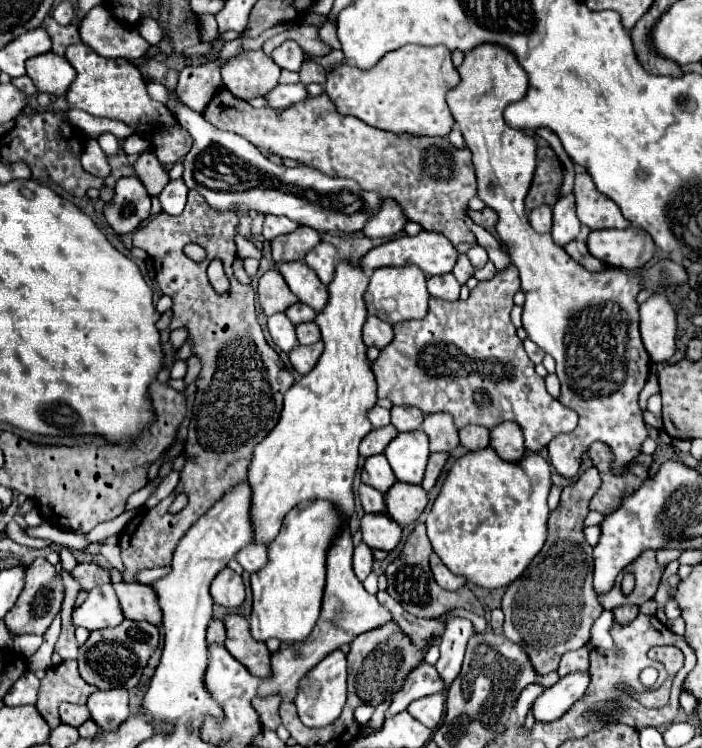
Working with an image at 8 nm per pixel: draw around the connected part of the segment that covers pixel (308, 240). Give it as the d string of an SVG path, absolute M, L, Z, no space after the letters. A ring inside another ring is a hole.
M300 227L300 231L272 239L272 259L276 265L286 261L302 261L306 253L318 245L318 241L318 231L314 231L312 227Z

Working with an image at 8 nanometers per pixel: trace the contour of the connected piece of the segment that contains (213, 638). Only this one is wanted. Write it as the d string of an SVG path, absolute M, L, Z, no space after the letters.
M210 621L206 641L208 643L220 643L220 645L224 645L224 641L226 641L226 627L224 627L222 621Z

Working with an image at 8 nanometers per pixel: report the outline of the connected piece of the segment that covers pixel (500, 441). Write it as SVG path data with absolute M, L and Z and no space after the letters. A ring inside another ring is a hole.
M504 421L504 423L496 425L490 431L490 445L496 449L496 453L504 461L510 461L510 463L520 461L526 455L522 429L514 421Z

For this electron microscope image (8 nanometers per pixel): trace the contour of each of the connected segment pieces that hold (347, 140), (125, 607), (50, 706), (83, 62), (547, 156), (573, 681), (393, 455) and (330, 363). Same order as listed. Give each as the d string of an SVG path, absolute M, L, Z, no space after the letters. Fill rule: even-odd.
M226 87L218 89L212 97L212 101L206 105L202 115L218 129L224 131L236 131L238 135L246 137L250 143L254 143L260 151L280 155L284 159L300 161L308 167L318 169L320 173L332 173L336 177L354 179L362 191L376 191L378 195L392 197L406 213L410 221L420 223L426 231L442 233L454 246L460 243L475 243L476 237L466 223L462 223L462 207L470 201L470 197L476 195L476 177L472 167L472 155L468 149L456 149L448 137L426 137L426 135L394 135L390 131L374 129L366 125L364 121L340 115L334 109L334 103L326 93L318 97L308 97L302 103L296 103L284 111L272 111L272 107L254 109L248 101L242 101L234 97Z
M114 583L120 599L124 617L134 621L148 621L154 625L162 623L162 609L158 607L158 595L152 585L144 583Z
M62 661L58 667L48 669L44 679L40 681L36 709L50 725L50 729L54 729L62 723L58 715L58 705L62 701L86 705L88 695L94 691L96 687L80 677L76 661Z
M84 43L70 45L64 55L70 65L76 69L76 79L66 93L66 101L70 109L82 109L94 117L106 117L126 123L136 131L136 135L148 135L148 145L152 153L158 157L162 165L172 165L180 161L192 147L192 137L188 131L176 121L176 117L168 111L166 105L152 101L144 89L142 73L128 59L106 59L100 57Z
M550 147L538 149L536 173L528 191L528 209L538 205L554 205L558 199L558 187L562 183L562 167Z
M572 671L564 675L556 685L548 687L534 701L534 717L538 721L554 721L558 715L564 715L588 689L590 673L588 671Z
M422 429L412 433L398 433L384 451L394 475L404 483L422 483L426 461L428 461L428 439Z
M344 261L338 263L336 277L328 285L328 305L316 317L324 353L316 367L284 393L284 409L276 427L254 447L248 485L252 489L250 523L258 545L268 547L278 535L286 513L302 501L328 499L344 521L354 513L352 479L358 467L358 443L372 431L366 411L376 403L376 381L362 343L366 287L368 277L362 269Z

